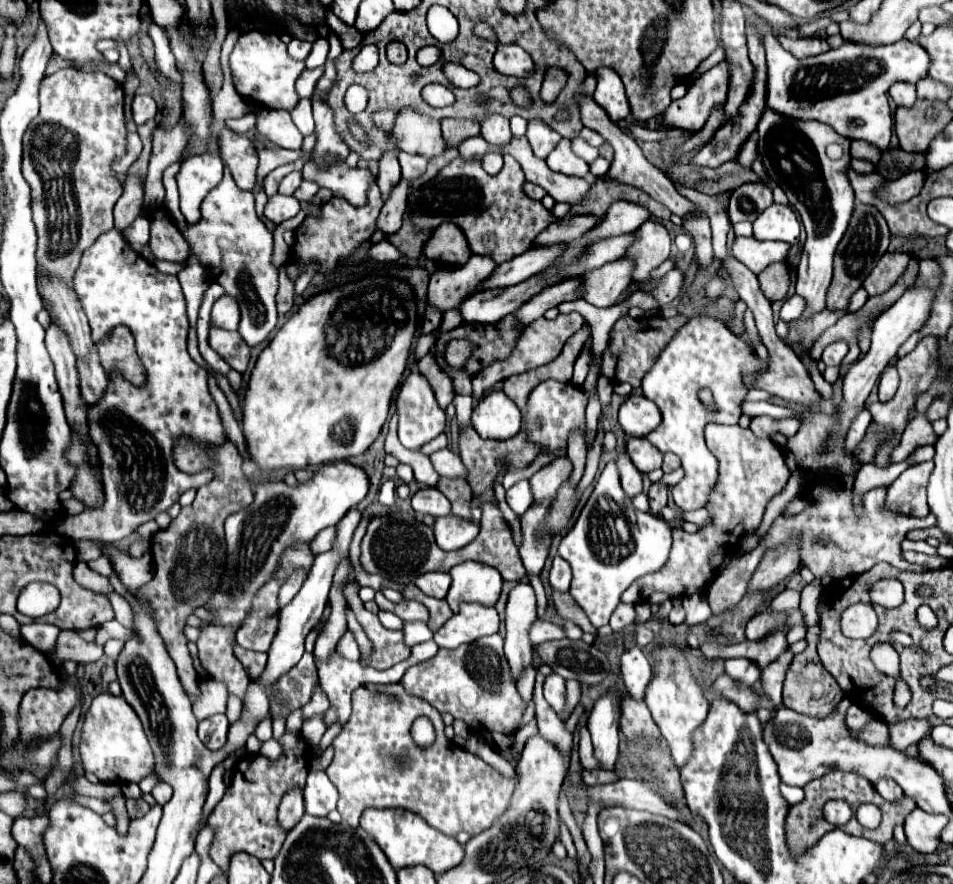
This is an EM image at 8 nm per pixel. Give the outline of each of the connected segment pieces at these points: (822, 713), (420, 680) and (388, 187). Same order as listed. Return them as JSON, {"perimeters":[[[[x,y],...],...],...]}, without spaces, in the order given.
{"perimeters":[[[[818,624],[808,627],[806,640],[808,645],[799,655],[793,657],[789,669],[787,669],[787,675],[785,675],[785,683],[783,683],[783,705],[797,711],[797,713],[803,713],[803,715],[809,715],[809,717],[829,717],[831,713],[835,713],[839,701],[845,697],[845,693],[841,693],[841,689],[837,689],[837,683],[833,681],[833,677],[829,677],[829,673],[825,673],[819,657],[817,657],[817,641],[821,633]]],[[[499,633],[481,637],[457,649],[439,649],[433,659],[409,667],[401,683],[409,693],[423,697],[439,713],[449,713],[455,719],[465,721],[469,727],[493,733],[493,749],[507,761],[515,763],[507,745],[513,741],[525,703],[509,677],[509,665],[503,655],[503,637]]],[[[385,153],[379,161],[379,175],[377,175],[377,183],[379,189],[383,193],[383,197],[387,199],[389,193],[393,191],[393,187],[401,181],[401,167],[397,157],[393,157],[391,153]]]]}

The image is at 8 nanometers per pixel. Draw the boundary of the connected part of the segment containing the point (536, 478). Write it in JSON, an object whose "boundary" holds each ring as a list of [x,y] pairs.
{"boundary":[[[561,457],[553,463],[549,463],[547,467],[539,469],[531,479],[529,483],[533,485],[533,497],[535,497],[535,503],[541,501],[541,499],[547,499],[551,495],[557,493],[557,489],[561,487],[561,483],[571,475],[573,471],[573,463],[569,457]]]}

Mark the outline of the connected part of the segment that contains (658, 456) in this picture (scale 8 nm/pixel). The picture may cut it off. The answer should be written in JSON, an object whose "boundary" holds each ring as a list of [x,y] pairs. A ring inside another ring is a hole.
{"boundary":[[[629,439],[627,453],[629,453],[633,465],[641,473],[649,473],[653,469],[659,469],[663,463],[663,453],[659,449],[655,449],[653,445],[647,445],[645,439]]]}

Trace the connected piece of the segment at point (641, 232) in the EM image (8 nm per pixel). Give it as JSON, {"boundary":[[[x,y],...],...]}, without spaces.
{"boundary":[[[645,221],[635,231],[635,241],[627,251],[627,259],[635,263],[633,279],[645,281],[653,269],[657,269],[671,253],[671,237],[661,223]]]}

